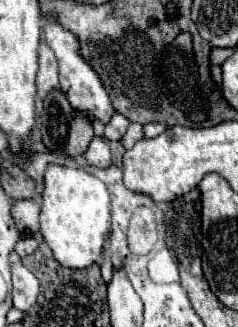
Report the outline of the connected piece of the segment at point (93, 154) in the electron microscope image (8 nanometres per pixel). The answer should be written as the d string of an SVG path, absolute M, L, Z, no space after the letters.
M95 137L85 153L85 163L91 167L99 167L99 169L107 169L111 165L111 151L105 139Z

